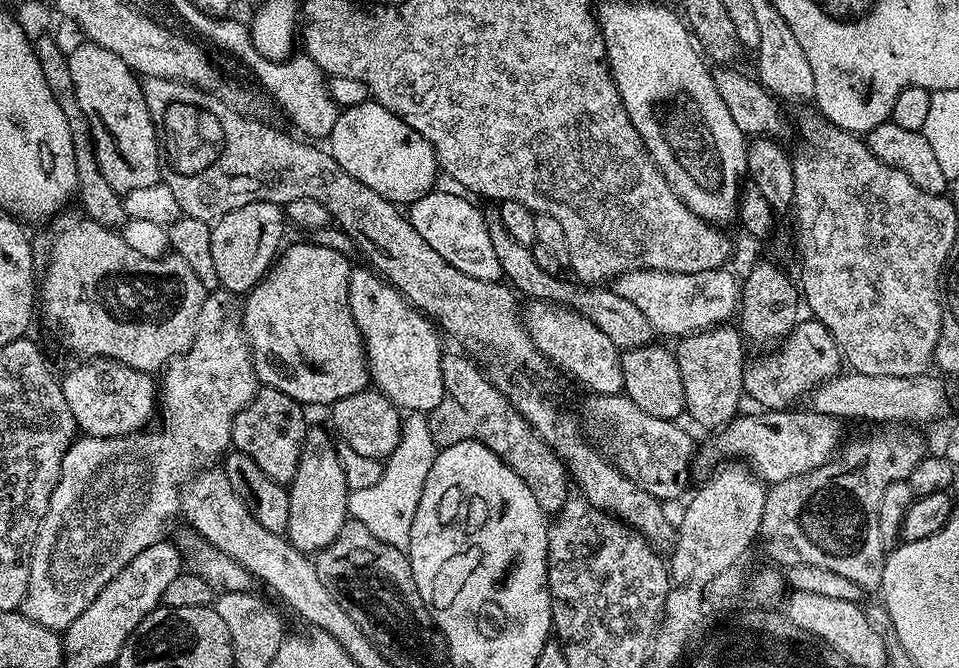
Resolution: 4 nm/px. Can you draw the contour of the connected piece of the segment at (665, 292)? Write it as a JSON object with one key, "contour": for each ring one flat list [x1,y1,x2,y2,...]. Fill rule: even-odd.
{"contour":[[722,267,699,270,697,273,672,273,643,268,641,272,625,272,623,276,615,277,610,287,646,314,653,333,683,338,727,324,737,315,742,284,728,271,727,267]]}

